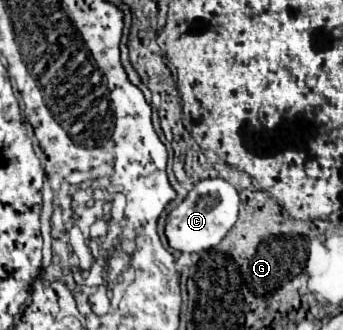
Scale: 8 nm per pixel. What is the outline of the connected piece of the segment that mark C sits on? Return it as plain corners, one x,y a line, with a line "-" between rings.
222,178
200,180
190,190
190,194
182,200
182,204
178,204
168,214
166,236
168,236
170,246
180,252
194,254
194,252
202,252
220,244
220,240
230,232
230,228
238,220
238,206
240,206
240,196
236,188
230,186
226,180

